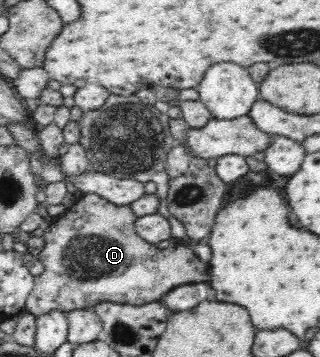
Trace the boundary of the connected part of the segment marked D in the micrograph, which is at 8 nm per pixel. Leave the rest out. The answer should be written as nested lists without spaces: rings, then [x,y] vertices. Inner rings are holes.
[[[94,193],[74,200],[74,204],[57,216],[43,232],[42,238],[46,244],[38,258],[44,272],[35,276],[32,293],[27,296],[26,310],[38,318],[56,310],[67,314],[79,309],[91,309],[102,302],[144,306],[161,301],[169,291],[188,282],[209,282],[208,265],[195,256],[192,243],[174,243],[168,250],[160,250],[156,245],[146,243],[136,232],[136,219],[130,205],[118,206]]]

